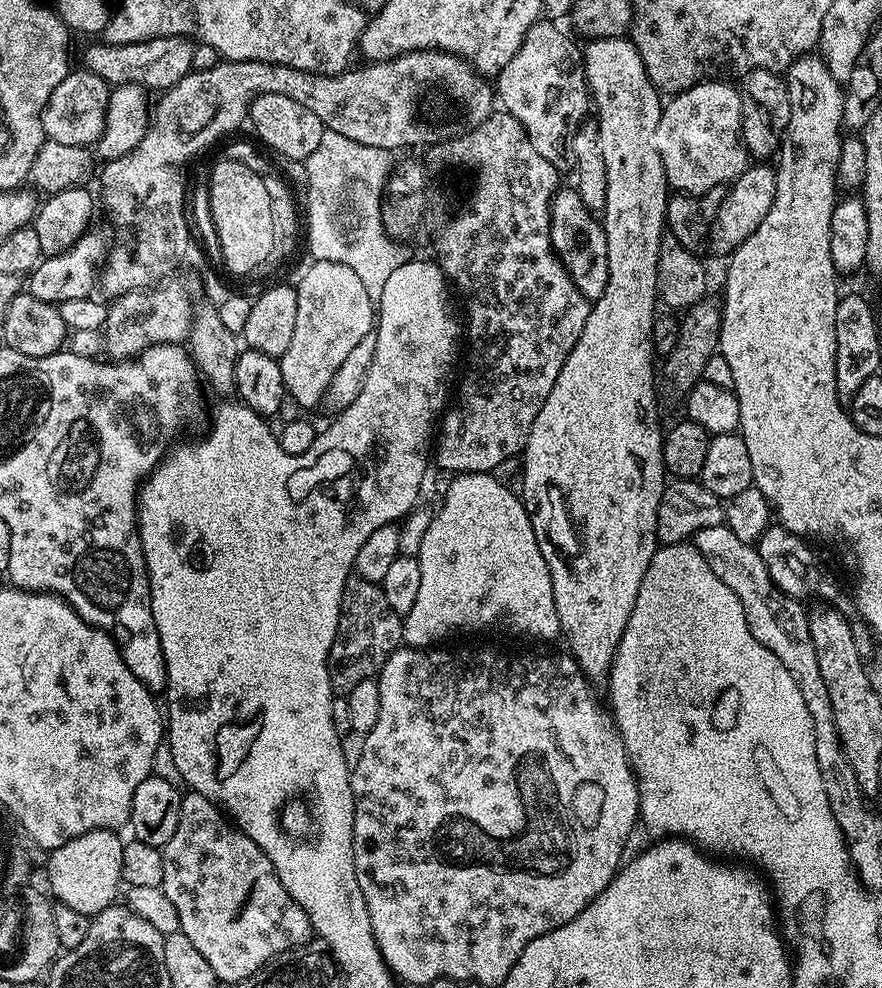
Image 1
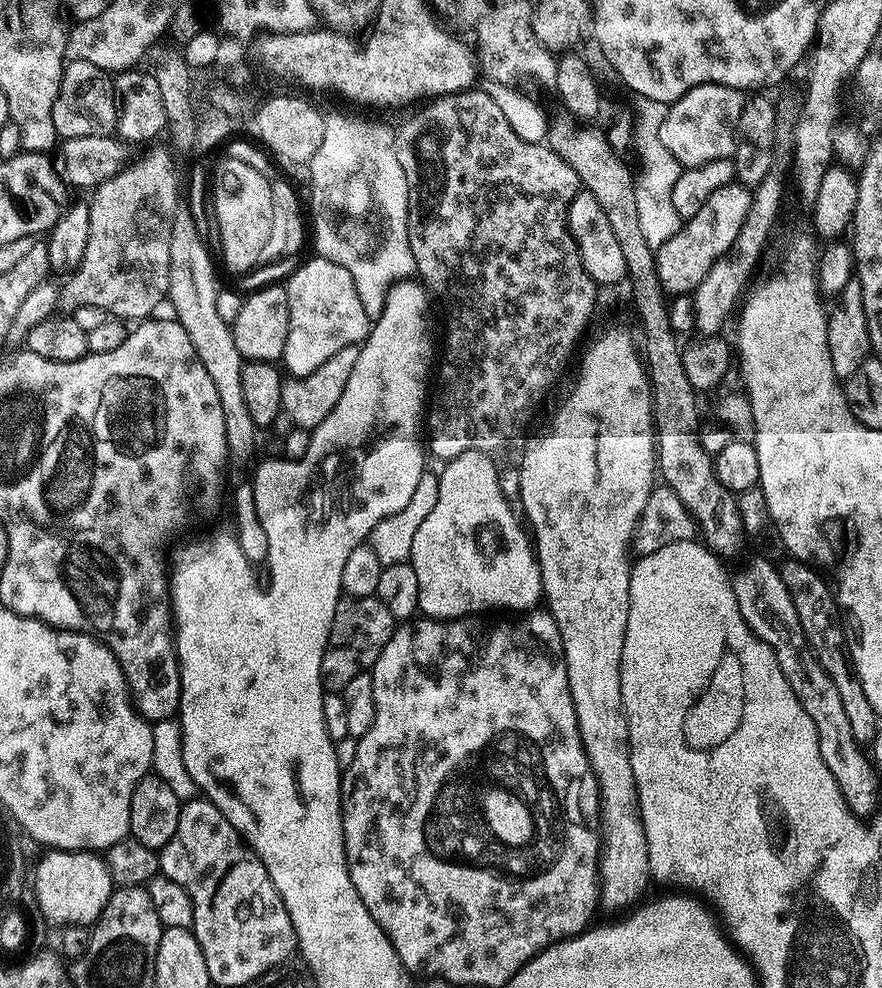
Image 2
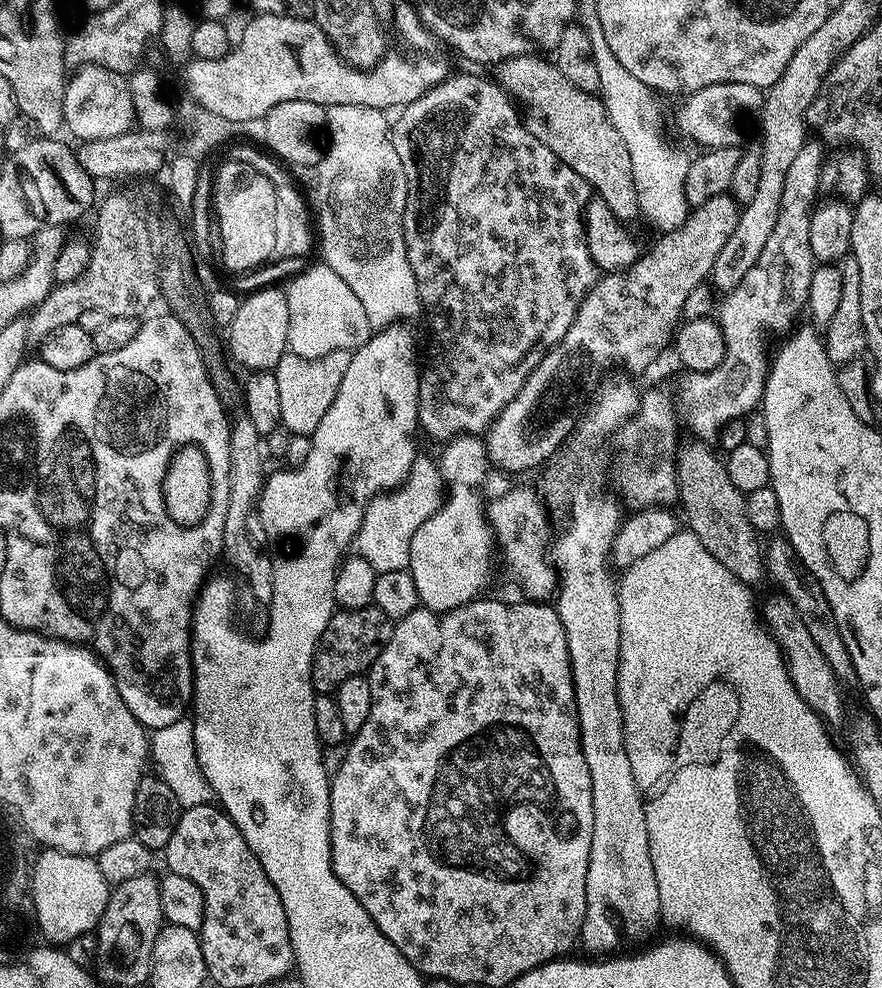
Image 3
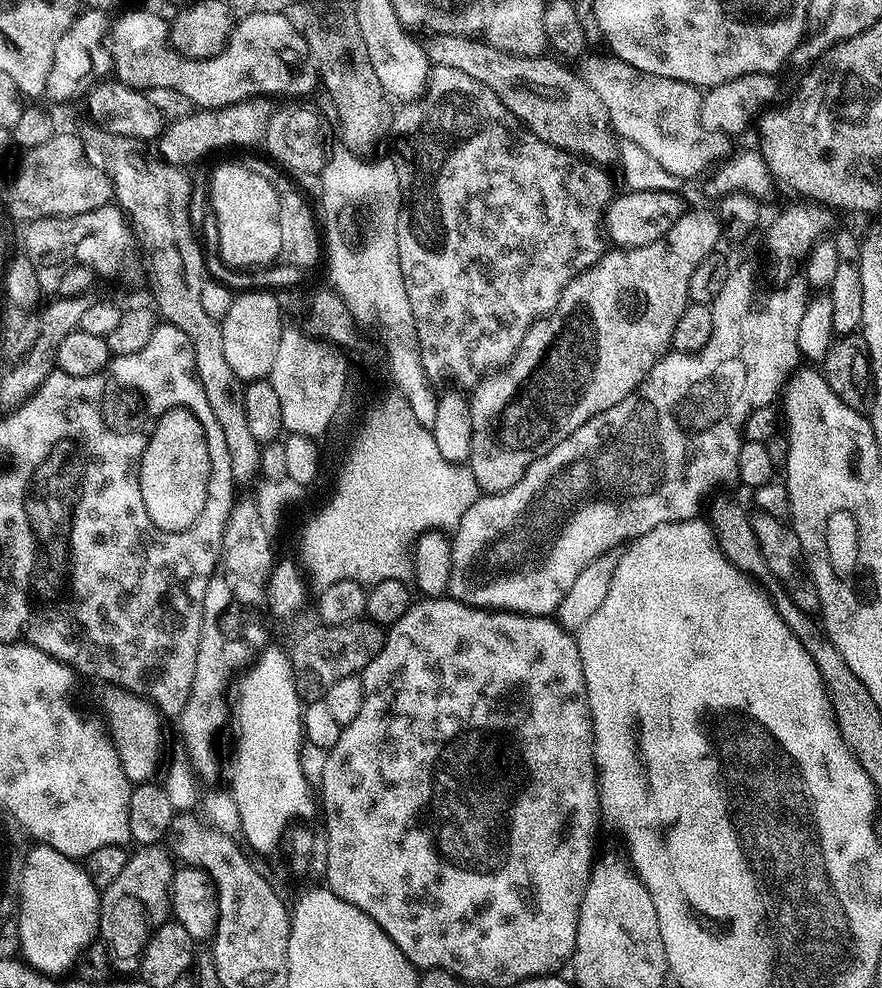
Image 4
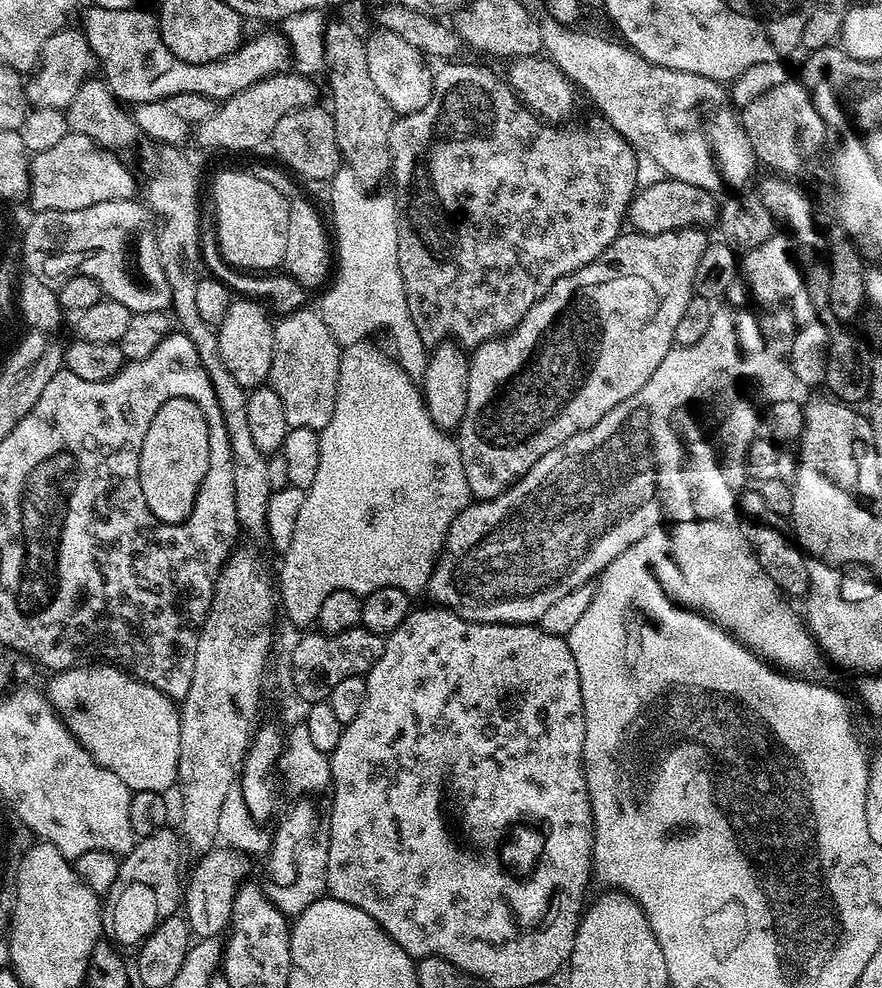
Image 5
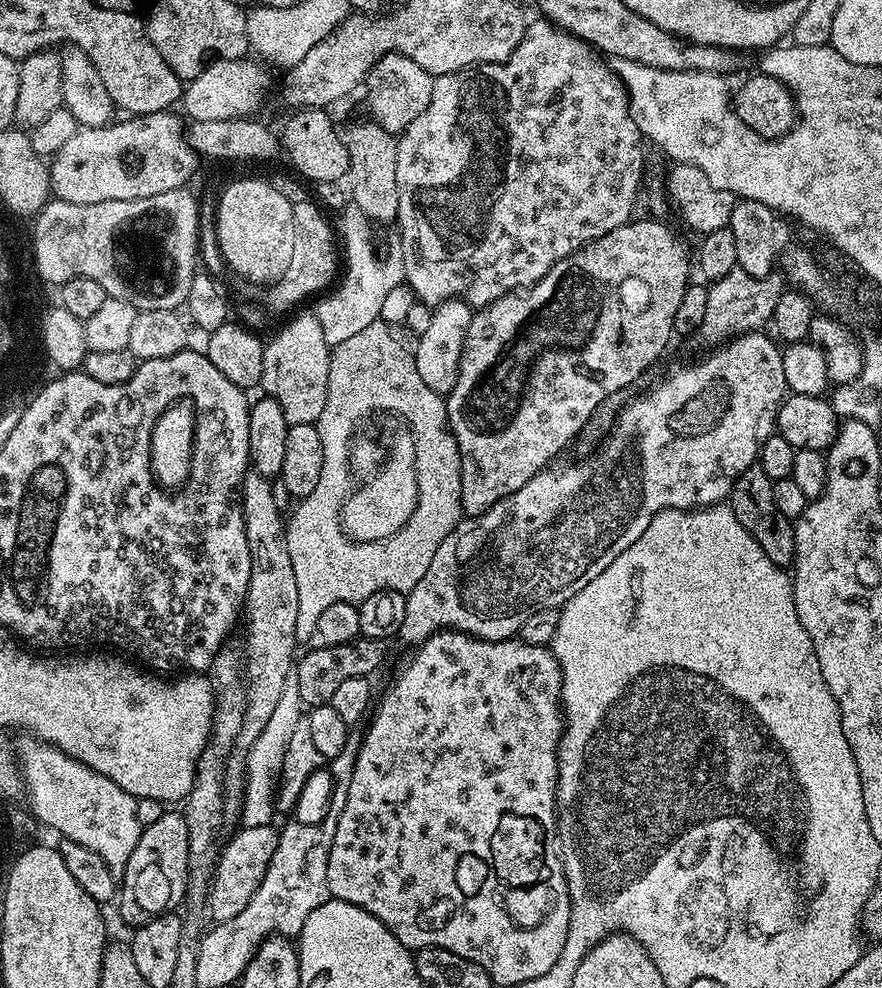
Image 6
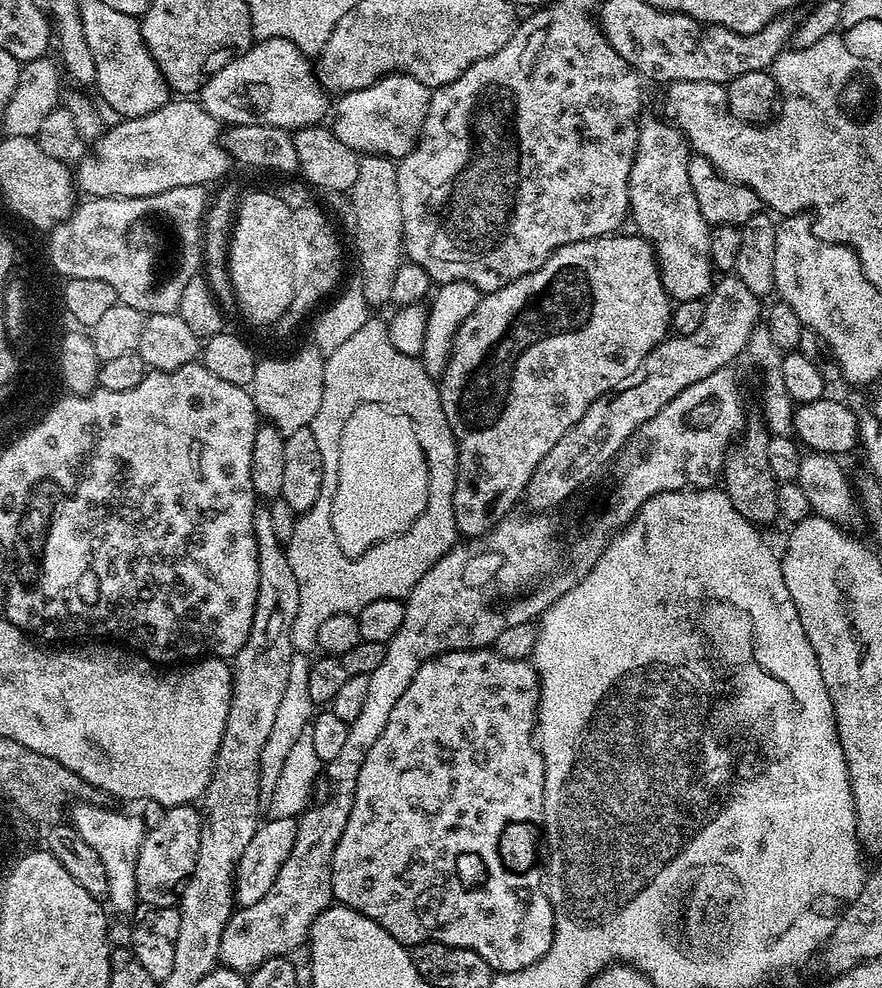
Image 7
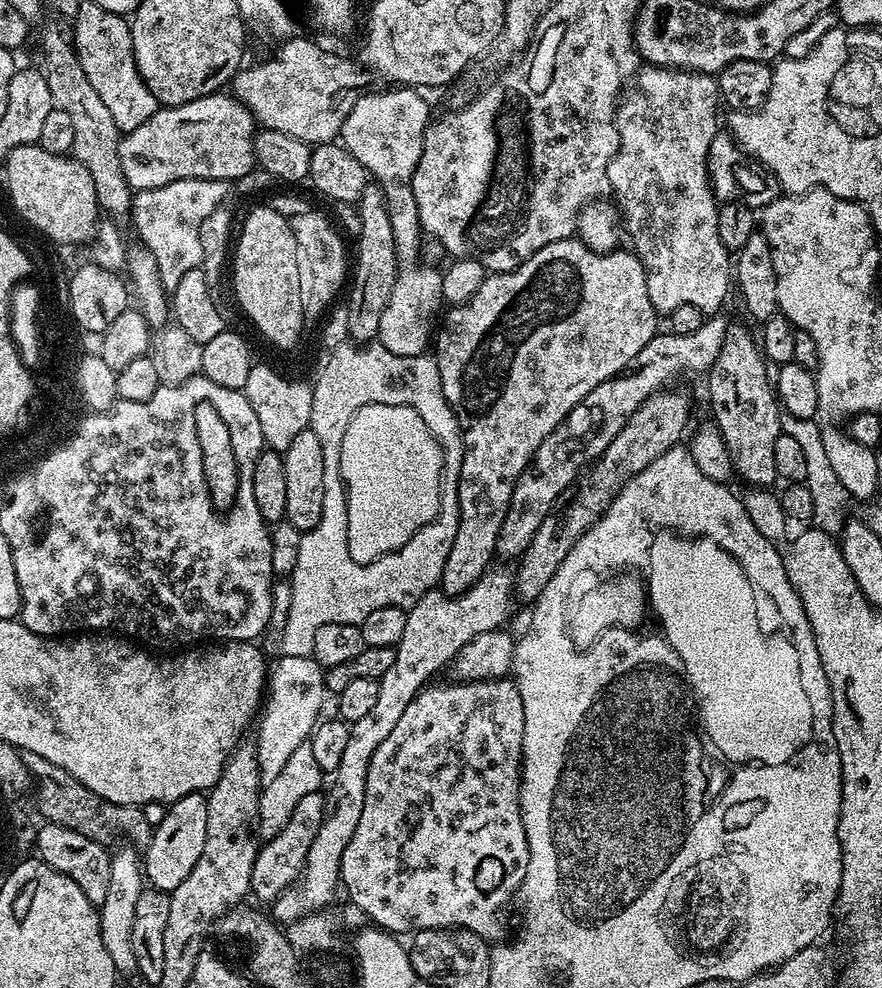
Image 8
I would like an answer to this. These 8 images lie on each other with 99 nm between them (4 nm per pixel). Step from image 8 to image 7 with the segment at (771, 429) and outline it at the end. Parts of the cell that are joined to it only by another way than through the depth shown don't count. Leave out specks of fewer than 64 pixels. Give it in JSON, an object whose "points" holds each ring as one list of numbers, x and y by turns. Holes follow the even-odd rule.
{"points":[[749,423,743,429,742,435,728,450,728,456,724,459,722,488,728,493,732,511,741,521,747,522,749,525,777,523,776,486,778,482,774,478,774,470,770,470,770,462,766,458,766,446,770,433,763,423,751,424]]}

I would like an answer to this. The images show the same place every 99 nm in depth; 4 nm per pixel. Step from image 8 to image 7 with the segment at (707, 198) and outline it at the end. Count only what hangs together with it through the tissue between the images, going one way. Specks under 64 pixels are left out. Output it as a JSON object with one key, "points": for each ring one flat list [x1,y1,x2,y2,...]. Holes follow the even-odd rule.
{"points":[[644,118,639,121,640,133,638,134,638,146,634,154,634,166,630,170,630,182,628,183,630,220,631,223,636,223,635,231,643,236,644,239,649,240,652,244,652,249,656,251,656,263,660,266,660,281,673,301,704,300,705,297,711,293,714,283,714,269,712,266,712,259,710,258,710,226,706,222,706,218,702,218,702,210,698,210,698,198,694,198,694,186,690,186,690,174,688,173,690,149,688,141,685,140,683,132,681,132,675,124,664,118,659,119,660,120,647,120,647,118]]}

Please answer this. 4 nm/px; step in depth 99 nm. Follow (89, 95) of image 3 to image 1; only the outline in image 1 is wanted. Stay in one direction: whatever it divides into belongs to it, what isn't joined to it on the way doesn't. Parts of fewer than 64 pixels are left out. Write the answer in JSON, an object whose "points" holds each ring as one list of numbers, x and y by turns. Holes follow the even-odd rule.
{"points":[[85,68,69,71,66,78,54,88,44,108,42,118,45,137,67,145,95,145,106,126,109,91,110,85,98,74]]}

